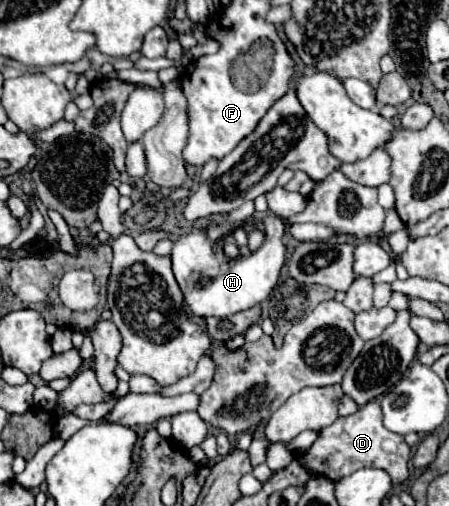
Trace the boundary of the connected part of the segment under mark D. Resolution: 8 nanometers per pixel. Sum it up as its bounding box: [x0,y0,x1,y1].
[302,401,408,481]

